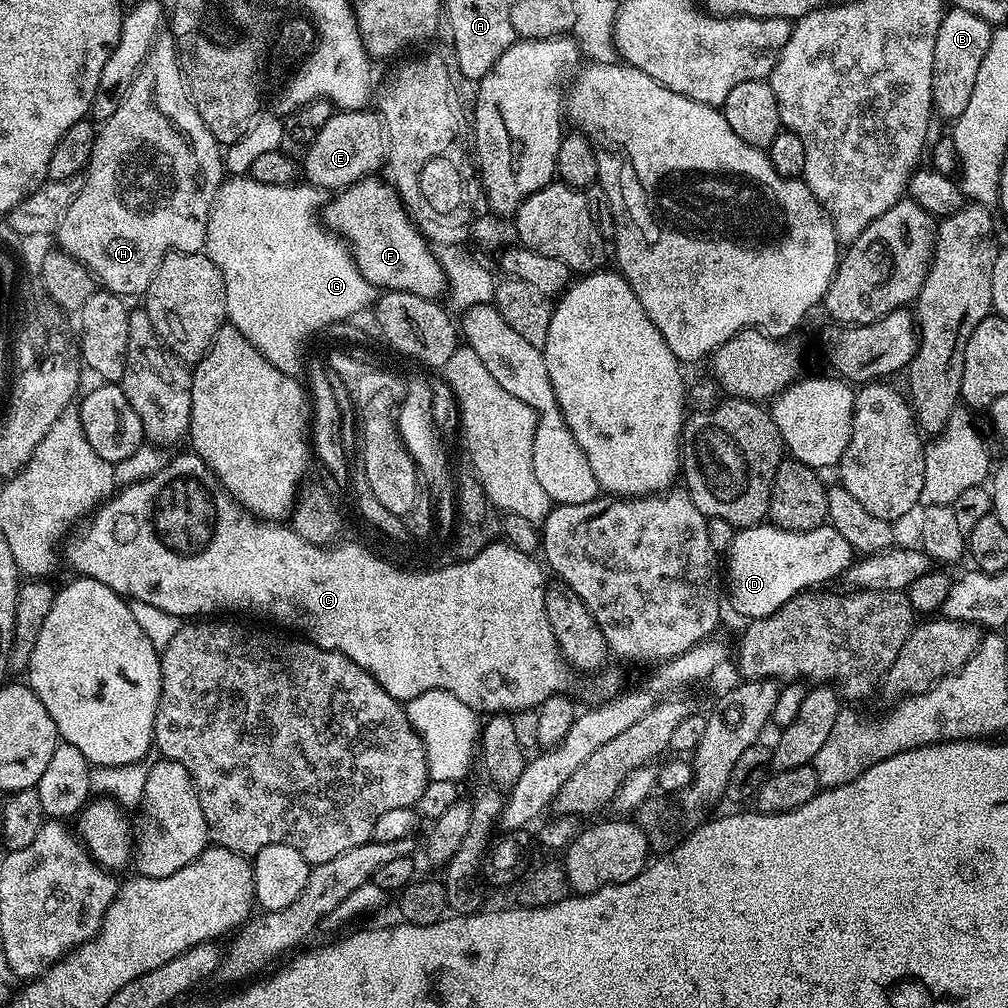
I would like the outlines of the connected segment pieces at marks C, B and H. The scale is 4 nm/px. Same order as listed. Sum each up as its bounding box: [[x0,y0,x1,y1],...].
[[68,455,566,714],[932,8,993,118],[54,35,226,298]]

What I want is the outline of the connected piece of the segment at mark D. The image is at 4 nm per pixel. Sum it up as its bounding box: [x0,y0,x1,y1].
[726,522,854,622]

